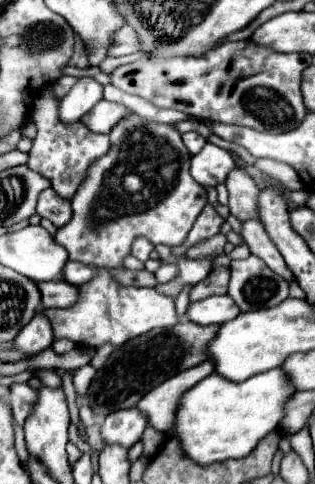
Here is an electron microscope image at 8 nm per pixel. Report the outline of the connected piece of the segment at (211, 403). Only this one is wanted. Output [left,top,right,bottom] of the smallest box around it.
[173,368,291,466]

